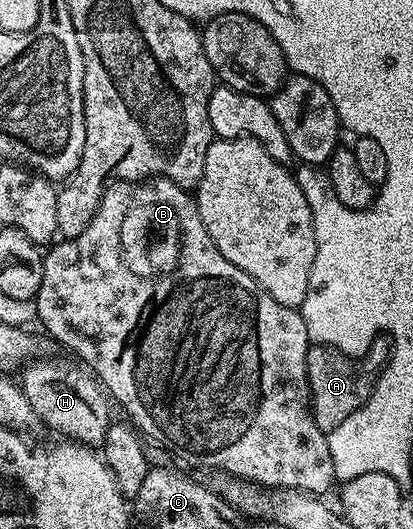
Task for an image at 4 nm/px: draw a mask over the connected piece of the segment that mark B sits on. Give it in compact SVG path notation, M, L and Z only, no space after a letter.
M156 179L154 182L132 182L129 180L116 180L114 184L108 184L103 197L99 203L99 209L93 214L93 218L89 222L89 226L85 226L85 230L75 240L60 239L58 242L52 243L50 247L43 252L43 273L41 274L41 286L39 293L35 295L33 301L35 312L39 315L39 320L43 323L43 328L56 340L59 344L64 344L75 357L78 358L93 373L96 380L105 389L106 395L112 401L115 400L121 407L127 411L126 419L144 437L146 435L151 440L168 440L169 443L175 444L175 448L179 452L188 452L191 456L204 456L211 464L216 464L223 472L228 472L231 476L240 476L243 480L252 480L255 484L264 484L264 489L274 490L276 488L292 488L293 490L301 490L312 494L327 494L331 488L331 483L336 483L337 477L333 470L333 454L329 454L329 442L327 441L327 433L321 431L317 426L317 422L311 413L311 391L309 390L309 382L307 381L307 350L309 341L307 338L307 327L303 321L303 314L300 309L290 308L289 306L281 306L281 302L277 302L268 292L261 290L261 286L257 286L257 282L253 282L253 278L249 278L249 274L245 274L245 270L241 270L237 266L233 266L233 262L229 262L229 258L225 258L225 254L221 254L221 250L217 250L217 246L213 242L213 238L209 238L209 230L205 230L205 222L199 213L199 205L196 197L192 195L188 189L175 184L172 180Z

